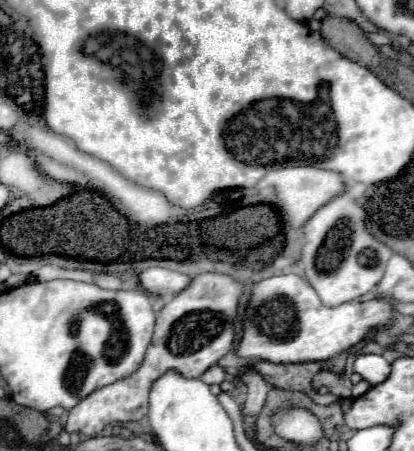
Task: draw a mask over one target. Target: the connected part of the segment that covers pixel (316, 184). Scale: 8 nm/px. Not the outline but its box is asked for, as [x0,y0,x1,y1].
[265,165,345,227]

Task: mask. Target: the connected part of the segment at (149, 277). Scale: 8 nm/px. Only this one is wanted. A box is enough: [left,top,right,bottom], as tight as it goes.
[137,269,191,295]

